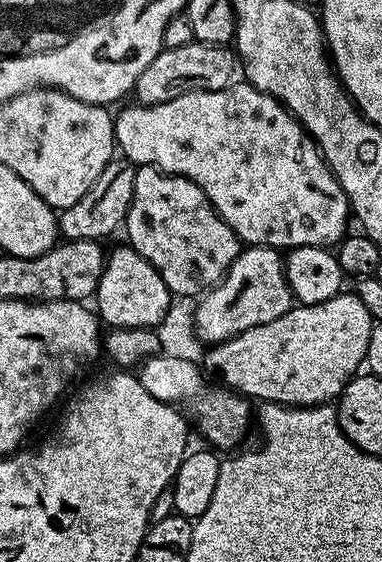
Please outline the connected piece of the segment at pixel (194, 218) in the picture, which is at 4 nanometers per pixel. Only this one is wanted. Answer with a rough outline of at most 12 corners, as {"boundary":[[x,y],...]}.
{"boundary":[[134,172],[124,231],[171,295],[201,296],[243,250],[208,196]]}

